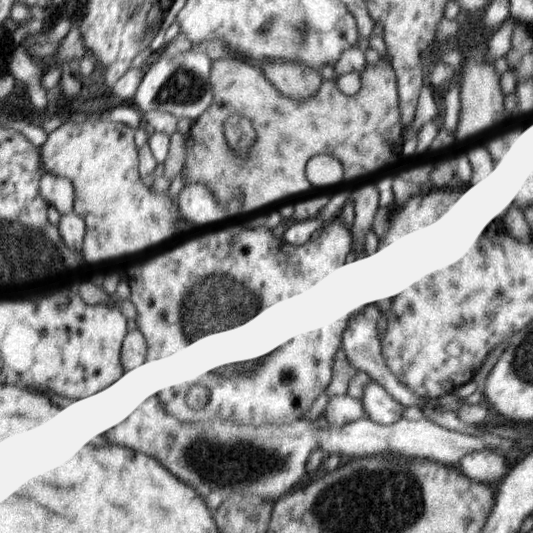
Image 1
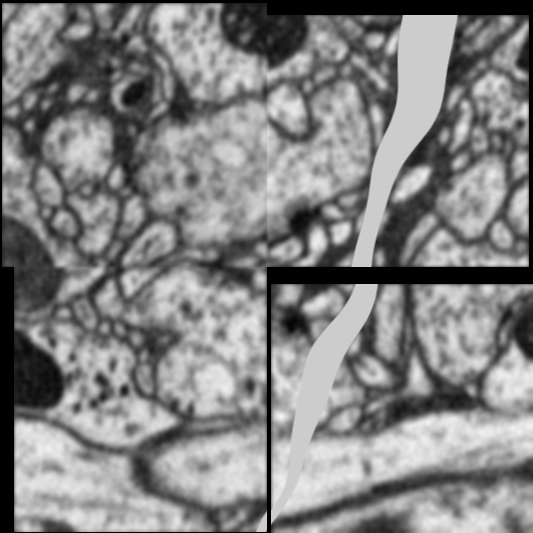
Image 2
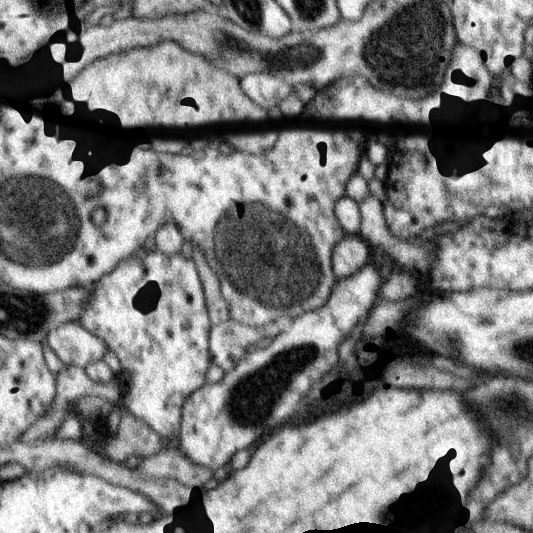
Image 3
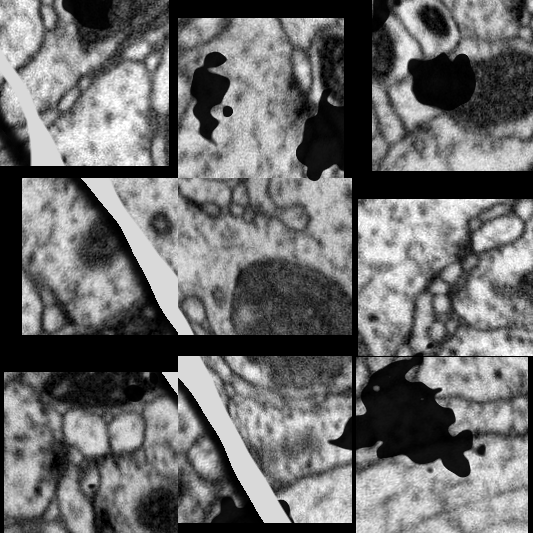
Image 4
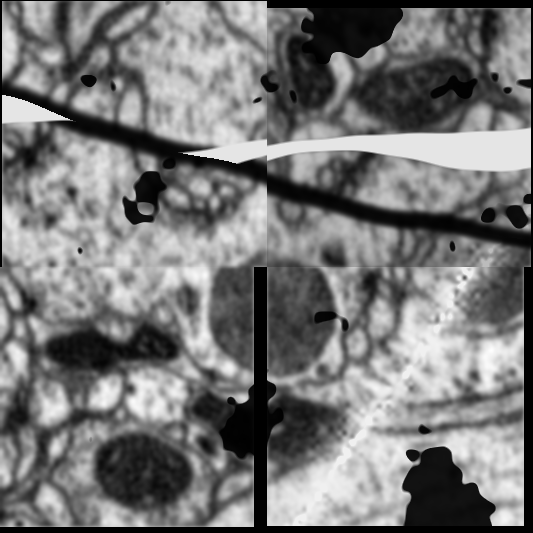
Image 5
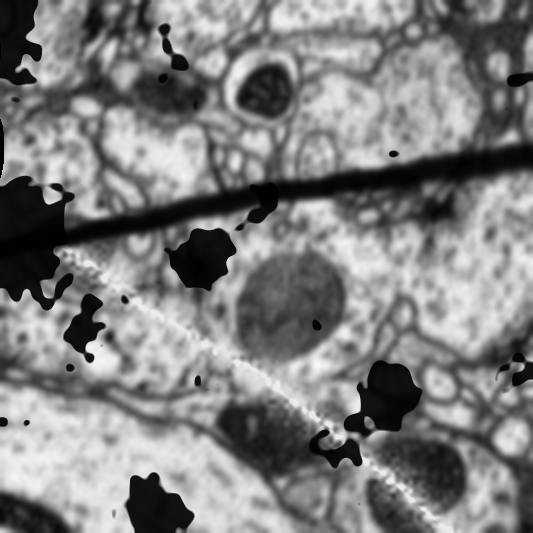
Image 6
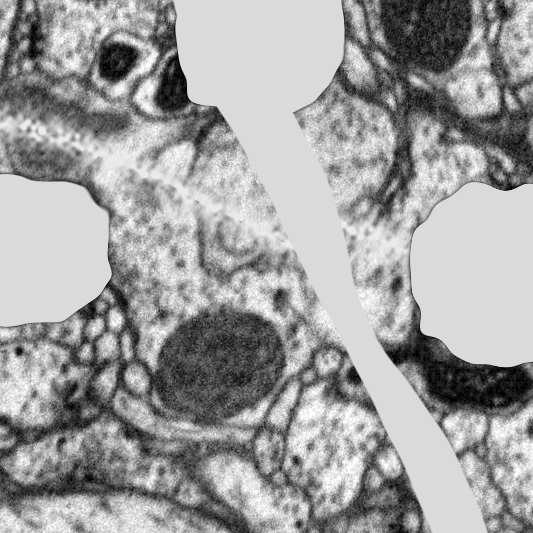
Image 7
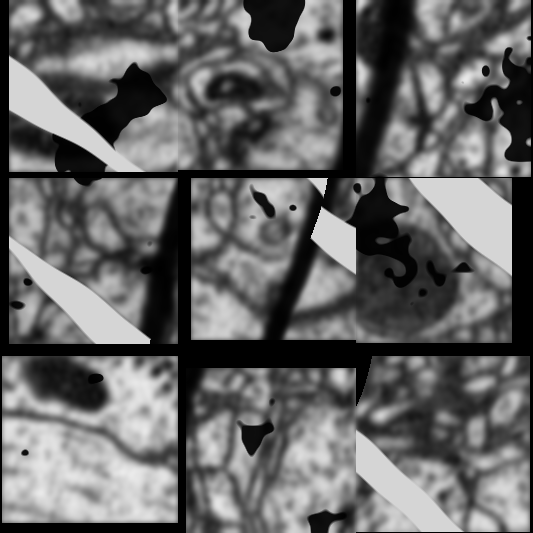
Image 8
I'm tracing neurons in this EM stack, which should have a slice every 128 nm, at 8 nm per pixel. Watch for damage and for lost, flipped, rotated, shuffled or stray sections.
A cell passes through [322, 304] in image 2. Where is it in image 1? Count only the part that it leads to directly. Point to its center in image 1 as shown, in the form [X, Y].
[361, 345]

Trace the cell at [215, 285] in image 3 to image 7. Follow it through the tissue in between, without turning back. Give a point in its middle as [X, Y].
[280, 415]

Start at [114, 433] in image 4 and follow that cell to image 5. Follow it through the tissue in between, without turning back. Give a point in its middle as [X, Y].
[103, 394]

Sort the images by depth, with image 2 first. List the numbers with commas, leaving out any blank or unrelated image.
2, 8, 1, 6, 5, 4, 7, 3

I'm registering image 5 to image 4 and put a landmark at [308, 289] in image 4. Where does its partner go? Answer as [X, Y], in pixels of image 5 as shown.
[287, 270]

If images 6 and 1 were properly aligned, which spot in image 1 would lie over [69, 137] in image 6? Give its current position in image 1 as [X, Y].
[7, 147]

